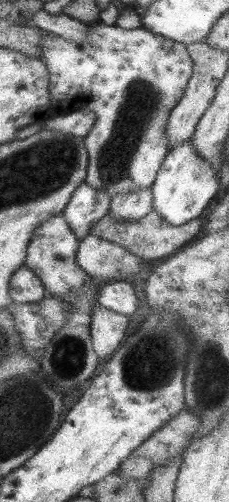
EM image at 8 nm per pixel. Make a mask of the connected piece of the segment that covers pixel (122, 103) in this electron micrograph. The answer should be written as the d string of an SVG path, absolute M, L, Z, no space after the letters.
M97 20L87 24L86 36L82 38L82 42L72 42L47 31L43 31L40 36L40 57L49 75L48 114L56 114L60 105L66 101L70 101L68 111L92 112L92 127L83 137L87 153L84 183L107 193L109 199L116 194L137 192L152 185L169 150L165 129L170 111L183 96L187 81L192 75L192 62L185 45L150 32L142 26L123 29L116 24L106 25Z

